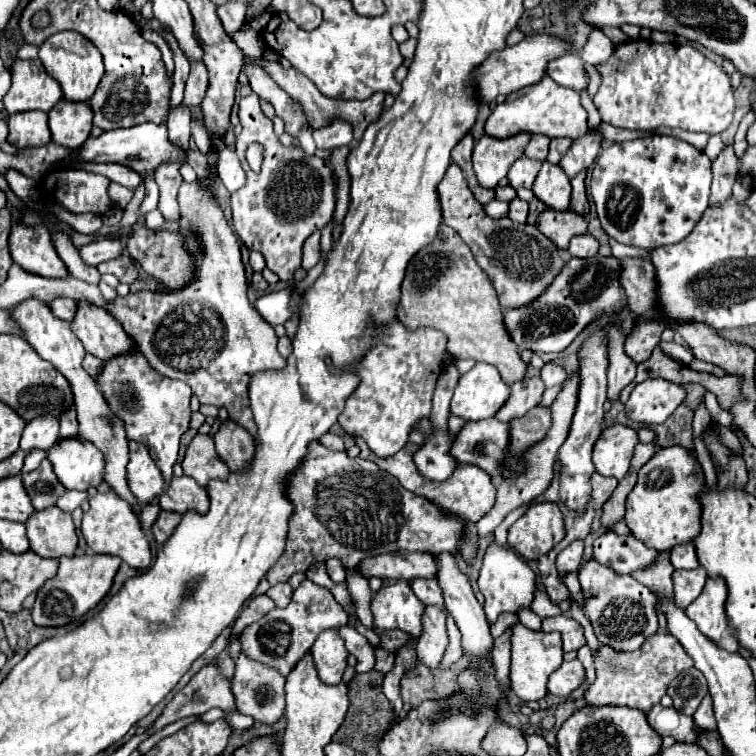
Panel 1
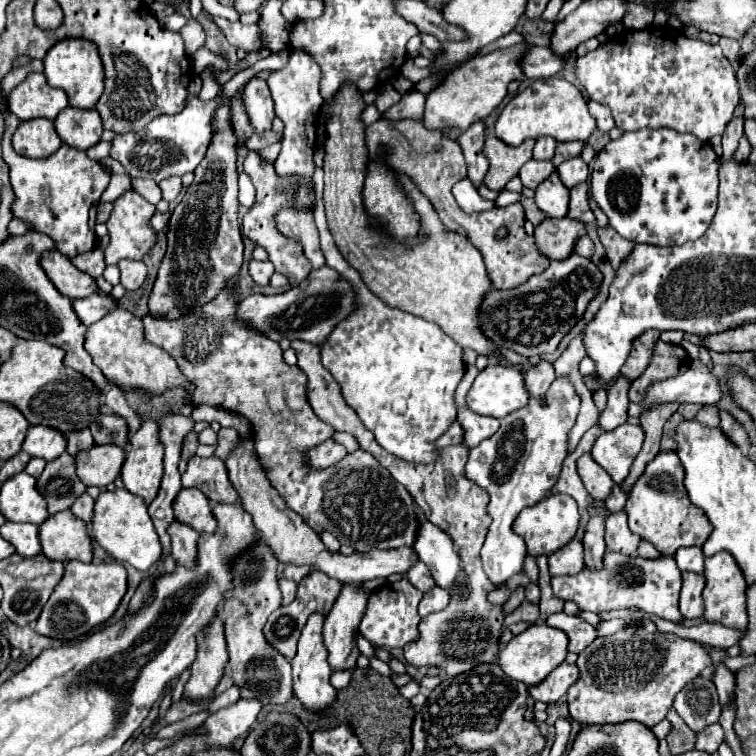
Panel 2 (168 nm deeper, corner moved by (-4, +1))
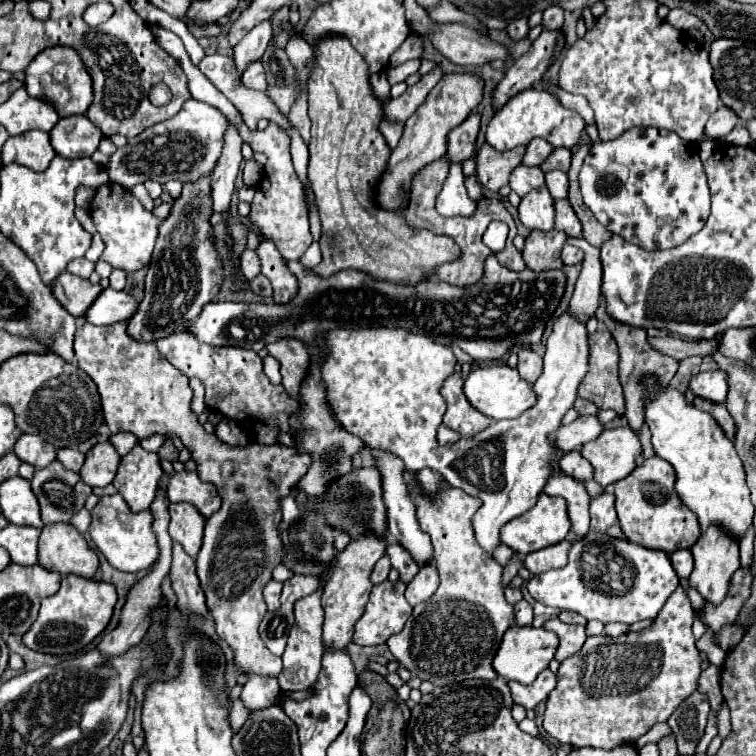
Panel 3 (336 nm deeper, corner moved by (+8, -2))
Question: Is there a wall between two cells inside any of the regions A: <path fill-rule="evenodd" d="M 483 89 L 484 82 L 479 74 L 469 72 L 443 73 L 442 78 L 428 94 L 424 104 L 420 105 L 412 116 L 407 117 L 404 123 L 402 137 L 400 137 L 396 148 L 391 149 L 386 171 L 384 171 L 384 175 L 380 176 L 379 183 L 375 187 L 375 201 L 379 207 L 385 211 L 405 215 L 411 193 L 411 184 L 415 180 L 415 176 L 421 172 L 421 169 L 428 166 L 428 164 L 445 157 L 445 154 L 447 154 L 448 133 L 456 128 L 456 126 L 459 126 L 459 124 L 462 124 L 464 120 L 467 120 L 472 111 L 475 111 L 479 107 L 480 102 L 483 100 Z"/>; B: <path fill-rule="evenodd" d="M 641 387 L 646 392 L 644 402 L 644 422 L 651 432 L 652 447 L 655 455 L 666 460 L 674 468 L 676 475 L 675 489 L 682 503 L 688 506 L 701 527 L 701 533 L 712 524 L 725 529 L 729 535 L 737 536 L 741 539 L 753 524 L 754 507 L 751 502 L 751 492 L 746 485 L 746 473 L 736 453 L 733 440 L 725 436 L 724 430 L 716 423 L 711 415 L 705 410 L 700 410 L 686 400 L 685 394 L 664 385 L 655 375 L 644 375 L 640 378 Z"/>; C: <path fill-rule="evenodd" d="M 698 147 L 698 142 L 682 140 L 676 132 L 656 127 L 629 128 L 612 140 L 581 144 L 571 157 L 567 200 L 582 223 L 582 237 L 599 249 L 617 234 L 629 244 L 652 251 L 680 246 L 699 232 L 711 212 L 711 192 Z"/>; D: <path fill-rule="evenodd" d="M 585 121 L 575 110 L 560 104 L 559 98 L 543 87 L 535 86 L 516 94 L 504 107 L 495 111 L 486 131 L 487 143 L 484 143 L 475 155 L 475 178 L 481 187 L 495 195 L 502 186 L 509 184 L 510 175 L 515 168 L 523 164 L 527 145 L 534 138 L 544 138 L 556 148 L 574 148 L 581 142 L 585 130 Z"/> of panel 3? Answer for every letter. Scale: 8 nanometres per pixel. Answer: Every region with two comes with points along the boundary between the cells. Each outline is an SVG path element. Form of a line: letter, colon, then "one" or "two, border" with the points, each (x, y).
A: one
B: one
C: two, border (591, 143), (578, 172), (578, 187), (584, 205), (612, 233)
D: two, border (487, 143), (498, 150), (509, 149), (516, 145), (526, 145)

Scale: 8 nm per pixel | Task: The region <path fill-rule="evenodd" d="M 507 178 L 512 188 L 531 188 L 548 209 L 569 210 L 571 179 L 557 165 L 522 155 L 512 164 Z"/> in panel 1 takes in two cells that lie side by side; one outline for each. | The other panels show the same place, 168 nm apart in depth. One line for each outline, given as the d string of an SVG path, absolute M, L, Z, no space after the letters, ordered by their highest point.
M525 155L518 158L514 164L512 164L510 171L507 174L508 181L512 188L532 188L534 180L540 173L542 167L541 160L533 160Z
M545 161L531 188L538 200L548 209L569 210L571 198L571 179L557 165Z

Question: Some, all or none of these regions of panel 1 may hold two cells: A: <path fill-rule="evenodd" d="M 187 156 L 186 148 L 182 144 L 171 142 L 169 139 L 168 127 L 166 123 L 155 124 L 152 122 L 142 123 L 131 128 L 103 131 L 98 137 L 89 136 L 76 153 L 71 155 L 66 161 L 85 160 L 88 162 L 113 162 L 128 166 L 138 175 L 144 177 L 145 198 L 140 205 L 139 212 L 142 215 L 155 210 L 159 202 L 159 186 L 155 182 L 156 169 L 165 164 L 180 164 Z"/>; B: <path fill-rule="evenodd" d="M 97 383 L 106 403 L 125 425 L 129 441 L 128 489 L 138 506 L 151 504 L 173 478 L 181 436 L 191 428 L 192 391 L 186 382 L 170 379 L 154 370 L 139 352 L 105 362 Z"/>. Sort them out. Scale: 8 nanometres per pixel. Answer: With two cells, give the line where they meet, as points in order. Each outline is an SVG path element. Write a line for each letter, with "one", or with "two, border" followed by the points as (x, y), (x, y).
A: one
B: two, border (129, 441), (131, 439), (139, 441), (146, 448), (166, 485)

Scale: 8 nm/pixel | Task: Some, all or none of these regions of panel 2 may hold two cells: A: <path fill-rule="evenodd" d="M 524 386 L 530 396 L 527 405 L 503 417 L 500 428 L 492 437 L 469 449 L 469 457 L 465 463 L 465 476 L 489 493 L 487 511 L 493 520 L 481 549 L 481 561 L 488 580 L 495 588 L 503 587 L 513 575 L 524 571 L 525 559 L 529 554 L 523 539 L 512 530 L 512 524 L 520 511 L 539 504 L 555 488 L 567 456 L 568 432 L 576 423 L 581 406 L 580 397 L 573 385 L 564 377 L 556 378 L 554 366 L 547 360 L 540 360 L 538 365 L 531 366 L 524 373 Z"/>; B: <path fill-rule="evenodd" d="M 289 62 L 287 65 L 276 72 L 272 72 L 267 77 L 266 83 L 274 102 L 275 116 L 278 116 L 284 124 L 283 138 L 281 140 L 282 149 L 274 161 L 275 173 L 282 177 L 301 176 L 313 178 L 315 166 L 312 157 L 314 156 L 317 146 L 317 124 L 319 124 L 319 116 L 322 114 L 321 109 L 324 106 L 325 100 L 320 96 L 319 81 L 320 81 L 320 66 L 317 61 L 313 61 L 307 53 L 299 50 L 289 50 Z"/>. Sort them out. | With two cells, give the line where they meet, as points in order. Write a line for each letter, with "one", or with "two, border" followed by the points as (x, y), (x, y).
A: two, border (557, 378), (542, 394), (530, 398)
B: one

